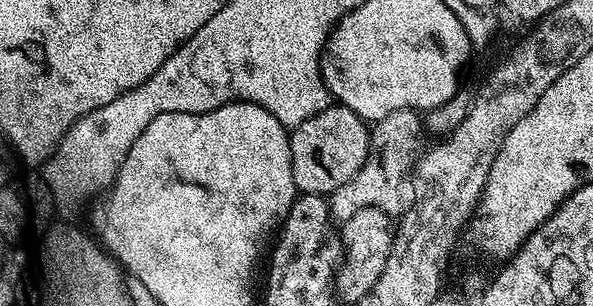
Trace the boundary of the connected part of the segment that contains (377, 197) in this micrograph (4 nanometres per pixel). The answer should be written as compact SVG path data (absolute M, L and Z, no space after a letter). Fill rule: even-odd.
M395 111L394 113L386 113L386 117L375 120L371 124L370 134L372 148L368 151L368 160L364 162L362 169L358 169L358 173L354 173L354 177L350 177L350 181L346 181L346 185L338 185L338 189L333 191L330 196L330 214L333 220L349 219L354 217L354 213L358 213L358 209L366 209L367 207L382 209L393 217L403 217L408 211L410 203L409 200L404 200L403 191L407 189L408 179L410 183L410 176L422 154L420 138L426 135L425 124L417 112Z

